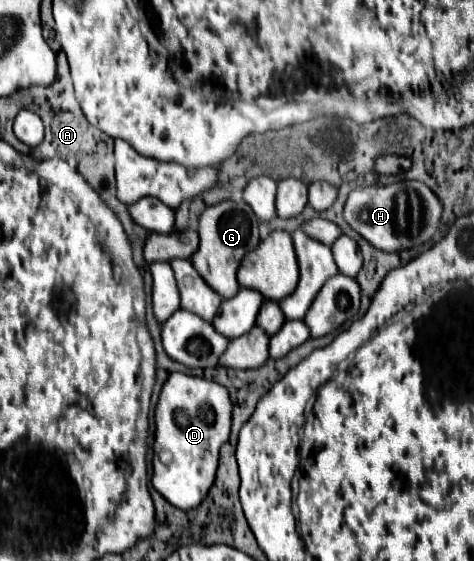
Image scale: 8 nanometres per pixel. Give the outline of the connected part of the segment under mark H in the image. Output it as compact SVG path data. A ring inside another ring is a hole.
M398 181L386 187L358 187L348 195L344 219L364 239L374 243L374 247L382 251L402 251L426 243L438 231L442 219L442 201L422 181Z

